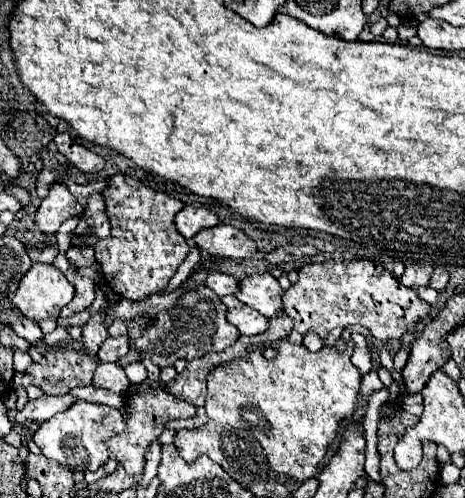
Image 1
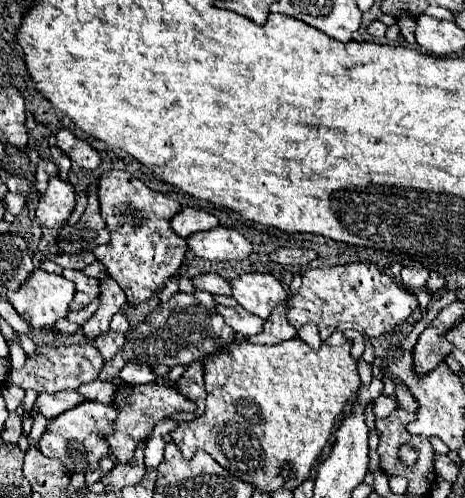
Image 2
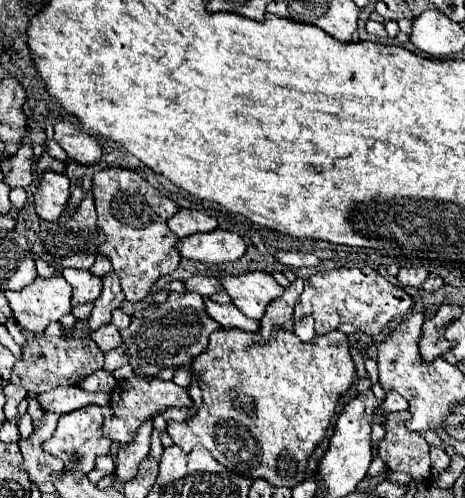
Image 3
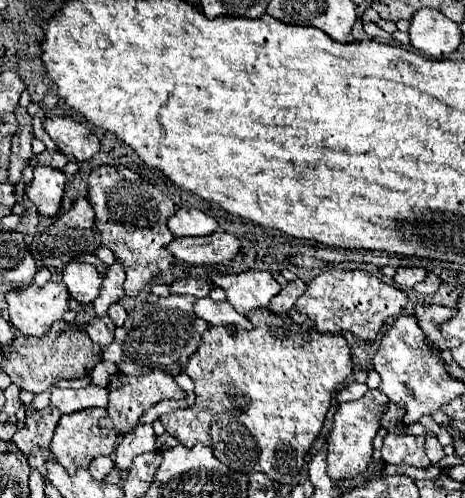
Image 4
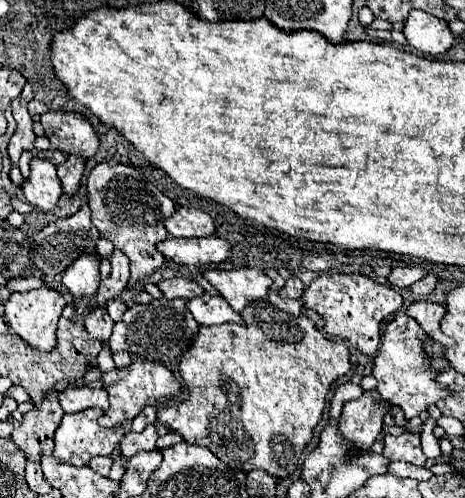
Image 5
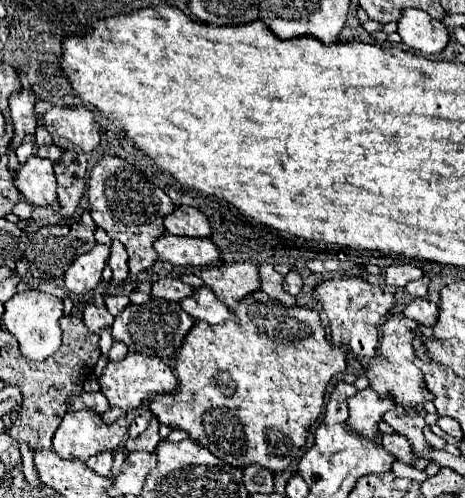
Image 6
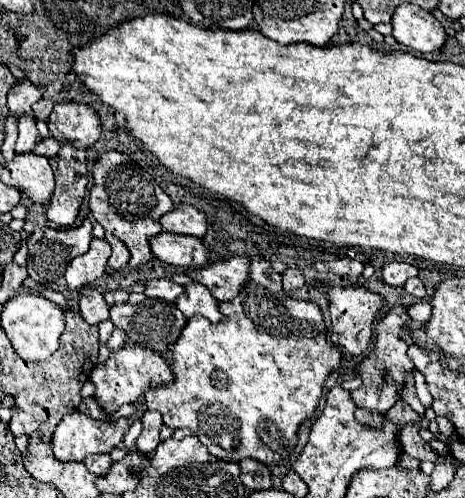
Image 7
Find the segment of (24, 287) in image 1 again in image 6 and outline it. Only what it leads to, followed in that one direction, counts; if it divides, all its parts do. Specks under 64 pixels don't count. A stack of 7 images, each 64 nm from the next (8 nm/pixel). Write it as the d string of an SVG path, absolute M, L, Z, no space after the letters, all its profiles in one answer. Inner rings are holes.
M26 290L14 294L6 304L4 304L4 314L2 314L2 326L18 340L22 356L28 360L46 360L52 356L60 344L62 344L62 330L60 330L60 318L64 316L62 312L62 300L44 294L40 290Z

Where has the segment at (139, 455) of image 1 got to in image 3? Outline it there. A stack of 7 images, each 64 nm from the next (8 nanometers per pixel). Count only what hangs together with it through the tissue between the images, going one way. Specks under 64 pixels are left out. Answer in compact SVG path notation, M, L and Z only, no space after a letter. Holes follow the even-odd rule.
M156 376L150 378L126 378L126 380L118 380L116 386L112 388L110 394L110 404L112 408L112 418L104 420L104 434L110 436L118 446L128 444L134 436L136 430L142 426L142 422L152 420L160 410L166 408L184 408L184 406L192 406L192 400L188 396L188 392L180 386L176 386L172 380L160 380Z

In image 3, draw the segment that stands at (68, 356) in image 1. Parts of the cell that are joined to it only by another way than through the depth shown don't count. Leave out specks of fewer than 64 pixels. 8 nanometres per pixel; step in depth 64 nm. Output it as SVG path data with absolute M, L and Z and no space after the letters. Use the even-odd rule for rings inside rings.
M60 322L50 324L42 334L28 338L28 344L22 346L22 358L14 362L10 372L10 383L24 386L28 392L42 394L64 383L64 386L80 384L86 376L100 370L104 366L104 354L96 348L96 342L90 336L72 338L64 334L64 326Z

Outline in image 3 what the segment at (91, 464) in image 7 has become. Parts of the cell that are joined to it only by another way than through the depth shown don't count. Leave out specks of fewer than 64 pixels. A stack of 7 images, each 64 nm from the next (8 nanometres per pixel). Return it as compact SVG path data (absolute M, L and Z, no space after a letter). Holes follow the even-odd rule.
M102 456L102 458L96 460L96 466L94 466L94 470L88 474L88 478L90 478L92 482L98 482L102 476L108 476L108 474L112 474L112 472L114 472L114 460L112 460L110 456Z

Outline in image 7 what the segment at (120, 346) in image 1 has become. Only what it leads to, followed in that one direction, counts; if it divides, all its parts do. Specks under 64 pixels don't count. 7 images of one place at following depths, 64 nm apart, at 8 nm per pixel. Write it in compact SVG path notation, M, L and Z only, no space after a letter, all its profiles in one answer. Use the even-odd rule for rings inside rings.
M84 286L80 290L80 314L88 324L100 324L102 320L108 320L108 304L102 298L102 294L96 294L96 288Z

